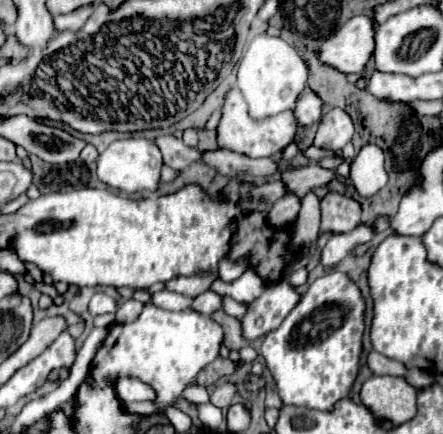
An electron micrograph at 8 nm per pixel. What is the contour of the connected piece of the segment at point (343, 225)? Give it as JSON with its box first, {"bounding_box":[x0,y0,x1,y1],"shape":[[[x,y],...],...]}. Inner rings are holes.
{"bounding_box":[321,192,361,232],"shape":[[[329,192],[321,200],[321,232],[351,232],[361,218],[361,206],[337,192]]]}

